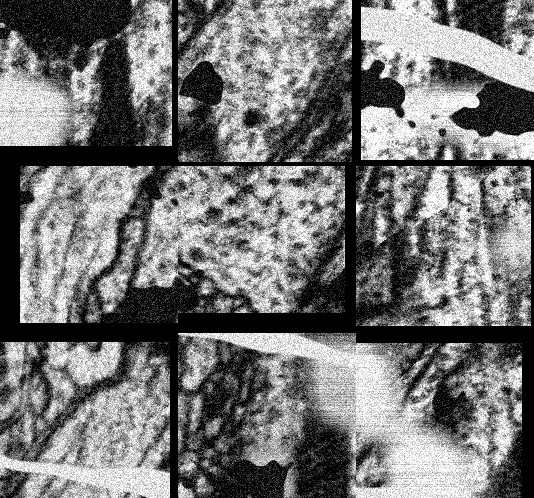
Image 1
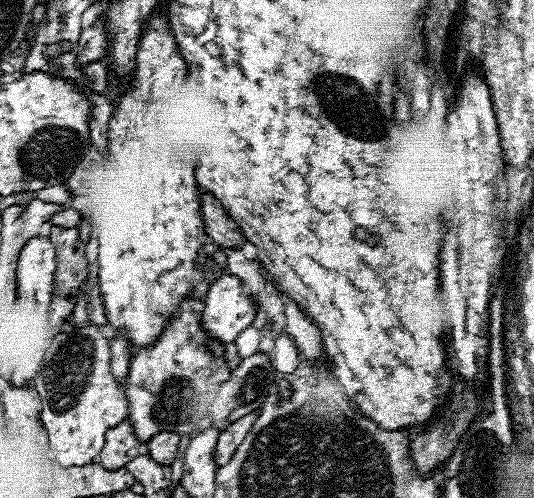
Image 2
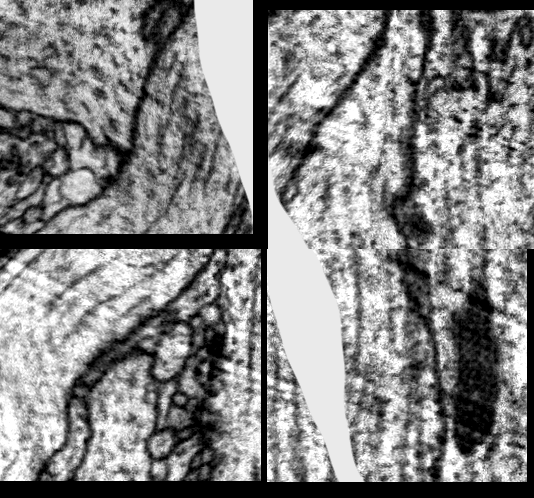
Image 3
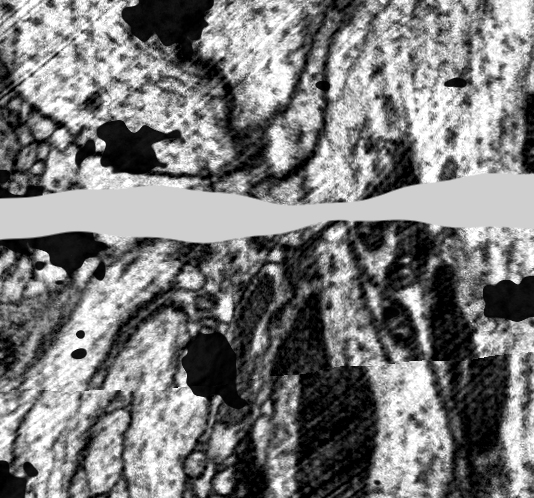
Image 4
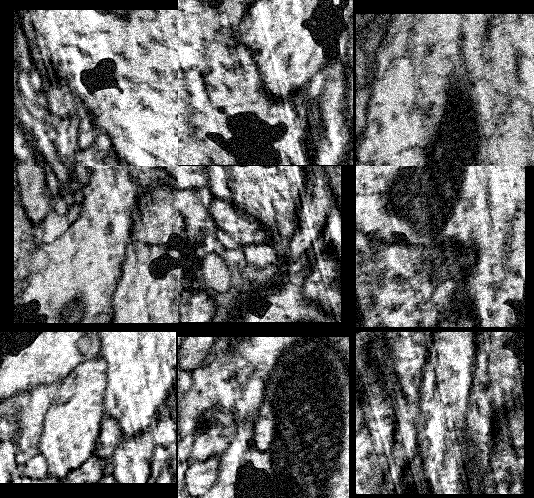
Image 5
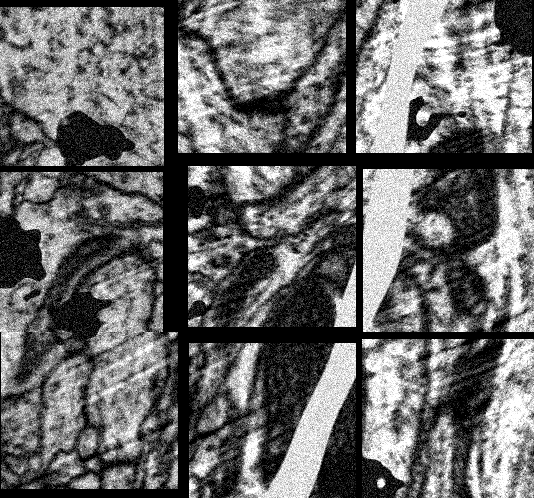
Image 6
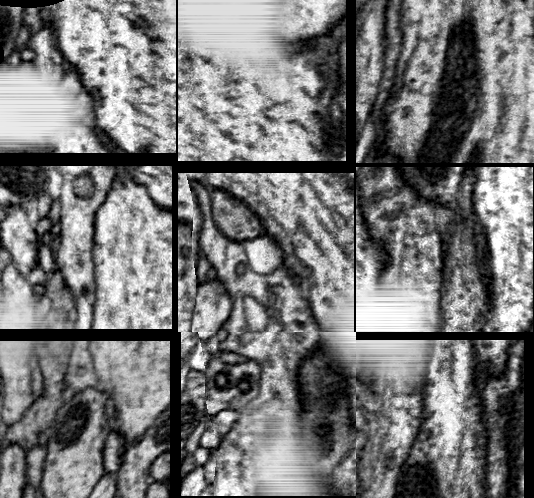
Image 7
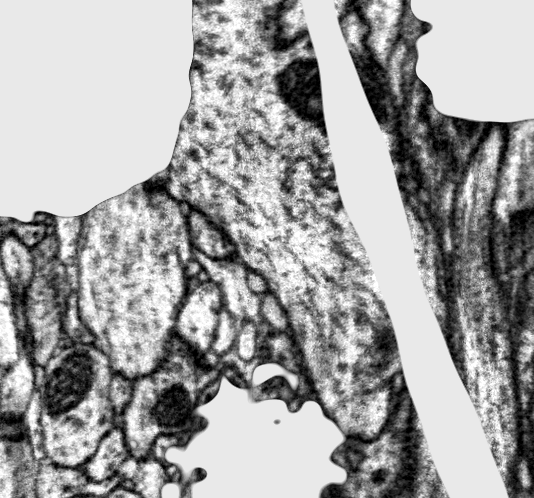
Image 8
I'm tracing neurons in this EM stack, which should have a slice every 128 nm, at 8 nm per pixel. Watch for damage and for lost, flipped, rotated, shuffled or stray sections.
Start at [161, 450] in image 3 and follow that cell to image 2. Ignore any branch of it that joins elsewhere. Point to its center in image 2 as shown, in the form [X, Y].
[165, 446]

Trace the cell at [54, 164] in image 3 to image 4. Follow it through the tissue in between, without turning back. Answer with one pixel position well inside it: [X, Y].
[42, 128]

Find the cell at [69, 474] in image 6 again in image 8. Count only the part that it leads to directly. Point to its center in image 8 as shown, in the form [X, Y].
[112, 451]

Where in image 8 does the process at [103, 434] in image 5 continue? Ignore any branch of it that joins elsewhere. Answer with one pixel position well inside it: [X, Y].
[121, 390]

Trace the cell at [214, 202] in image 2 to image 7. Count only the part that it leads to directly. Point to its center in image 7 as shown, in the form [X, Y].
[232, 216]

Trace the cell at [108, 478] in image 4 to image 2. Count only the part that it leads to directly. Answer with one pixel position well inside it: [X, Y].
[80, 399]

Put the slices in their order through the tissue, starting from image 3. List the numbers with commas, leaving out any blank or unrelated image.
3, 1, 4, 6, 5, 7, 8, 2

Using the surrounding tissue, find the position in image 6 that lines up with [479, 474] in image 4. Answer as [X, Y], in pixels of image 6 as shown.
[451, 467]

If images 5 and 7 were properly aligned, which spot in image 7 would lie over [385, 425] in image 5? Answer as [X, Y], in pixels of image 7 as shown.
[388, 410]

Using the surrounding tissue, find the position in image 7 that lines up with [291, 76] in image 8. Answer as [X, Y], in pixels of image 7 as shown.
[307, 53]

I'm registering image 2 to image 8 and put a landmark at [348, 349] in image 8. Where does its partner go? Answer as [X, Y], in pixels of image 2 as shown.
[375, 341]

